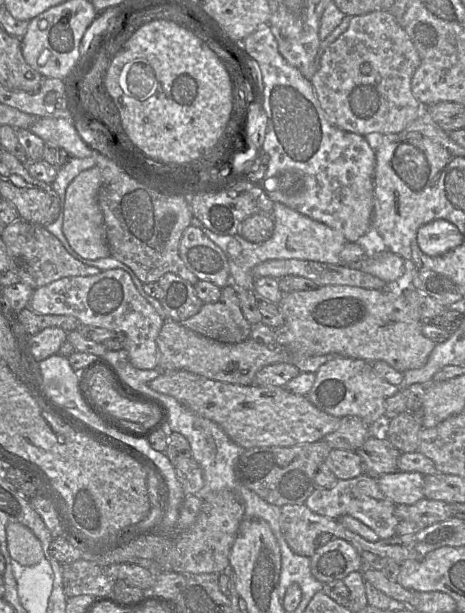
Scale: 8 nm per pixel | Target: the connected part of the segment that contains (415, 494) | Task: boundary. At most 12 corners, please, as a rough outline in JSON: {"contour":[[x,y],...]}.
{"contour":[[396,471],[377,483],[395,505],[424,498],[424,475]]}

